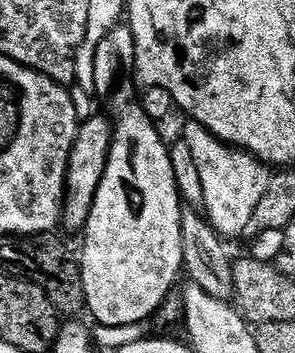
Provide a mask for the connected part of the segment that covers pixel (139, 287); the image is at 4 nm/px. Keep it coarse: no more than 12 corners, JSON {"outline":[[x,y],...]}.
{"outline":[[135,45],[93,51],[113,139],[83,228],[88,314],[152,320],[183,275],[167,143],[121,91]]}

